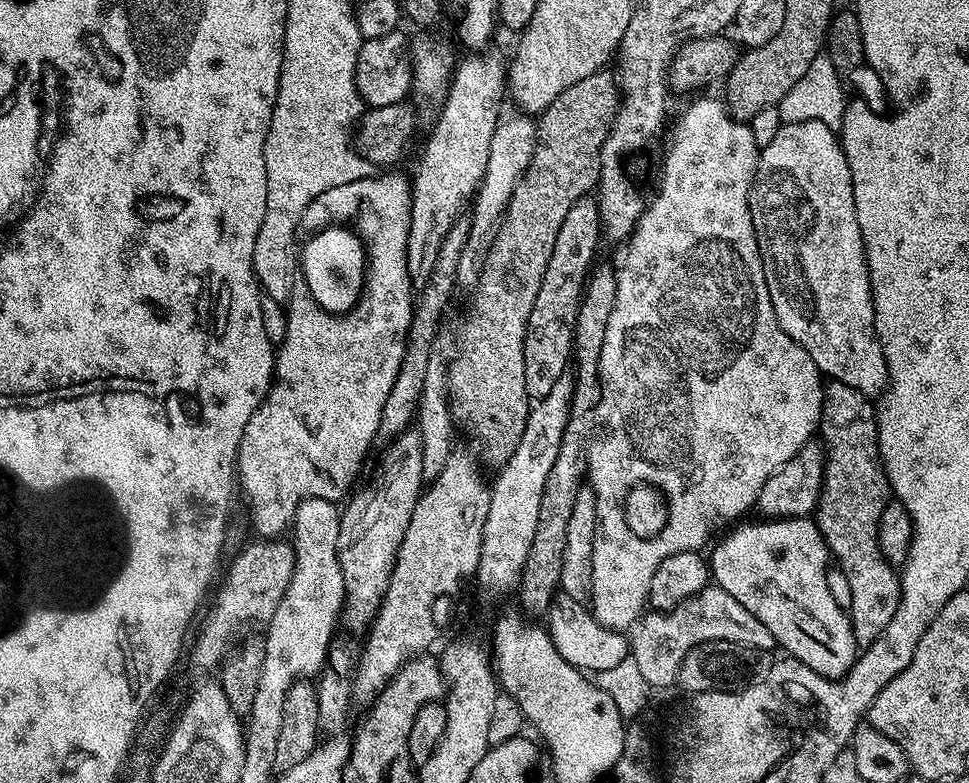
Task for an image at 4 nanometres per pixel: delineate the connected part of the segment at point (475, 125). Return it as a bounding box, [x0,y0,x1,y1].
[408,51,506,286]

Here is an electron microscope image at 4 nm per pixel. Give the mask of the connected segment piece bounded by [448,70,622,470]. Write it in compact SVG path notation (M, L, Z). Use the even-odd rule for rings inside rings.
M601 70L574 82L570 90L562 90L545 112L539 113L536 125L536 149L530 166L523 178L514 186L514 194L504 211L504 221L496 232L488 251L480 281L471 293L468 313L458 336L458 355L448 366L448 394L452 406L452 419L464 424L480 443L482 460L492 470L499 470L508 461L510 454L522 442L522 430L526 430L526 418L530 401L526 394L526 362L524 361L524 339L530 310L534 310L534 298L538 298L538 286L546 274L550 254L554 254L554 238L578 198L589 195L600 182L600 151L606 142L616 111L620 108L622 93L617 77Z

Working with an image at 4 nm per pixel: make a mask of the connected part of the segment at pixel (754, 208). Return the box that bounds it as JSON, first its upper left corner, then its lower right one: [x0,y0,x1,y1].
[748,120,888,398]

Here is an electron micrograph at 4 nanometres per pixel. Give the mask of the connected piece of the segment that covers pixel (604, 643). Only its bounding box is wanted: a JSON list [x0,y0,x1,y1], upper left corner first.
[546,591,629,674]

